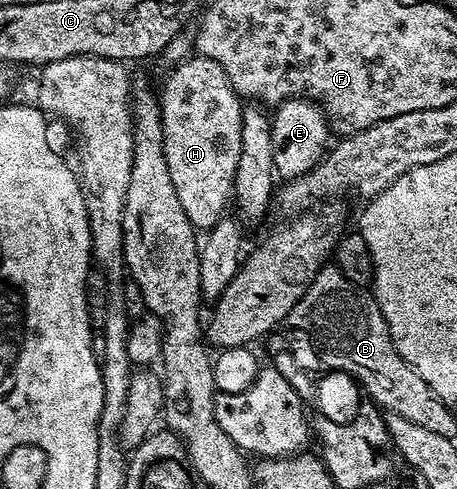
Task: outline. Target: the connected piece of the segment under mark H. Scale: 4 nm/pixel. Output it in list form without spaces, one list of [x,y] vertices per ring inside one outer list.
[[[197,54],[189,55],[185,60],[173,65],[169,69],[166,81],[160,88],[160,103],[162,105],[162,133],[164,134],[164,158],[168,162],[168,174],[172,177],[172,186],[176,186],[176,198],[180,198],[180,206],[184,206],[184,214],[192,222],[196,230],[209,230],[213,228],[217,220],[223,219],[226,203],[231,203],[234,190],[234,179],[236,178],[236,162],[240,162],[240,122],[242,121],[243,101],[228,82],[226,71],[212,58]]]

